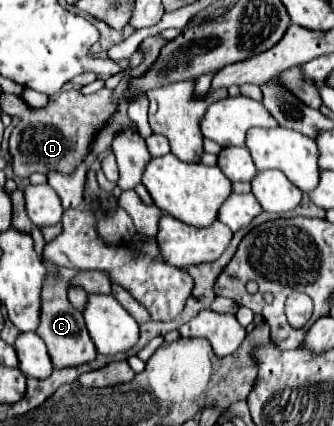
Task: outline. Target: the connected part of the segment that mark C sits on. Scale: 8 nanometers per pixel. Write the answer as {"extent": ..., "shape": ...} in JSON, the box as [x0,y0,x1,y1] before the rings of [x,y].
{"extent":[37,268,97,368],"shape":[[[59,268],[59,280],[55,280],[51,274],[43,282],[43,292],[41,292],[41,324],[37,328],[37,334],[43,338],[47,344],[51,362],[55,368],[71,368],[71,366],[81,366],[87,362],[93,362],[97,358],[97,350],[93,346],[93,340],[89,338],[89,332],[85,330],[83,314],[77,312],[69,300],[67,300],[67,282],[77,274],[77,270],[69,268]]]}

